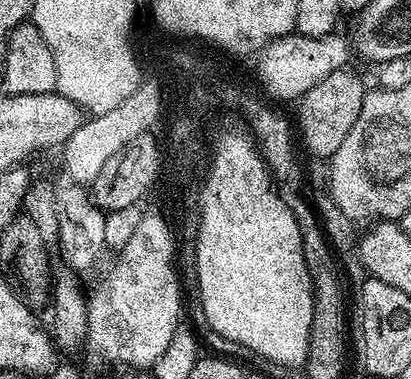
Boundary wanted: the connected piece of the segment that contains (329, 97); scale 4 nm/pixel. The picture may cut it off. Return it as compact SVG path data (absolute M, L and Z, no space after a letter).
M341 69L330 73L330 77L322 77L322 81L318 81L318 85L314 85L309 89L302 98L298 100L300 107L300 127L298 123L298 135L304 138L304 147L312 155L324 161L331 160L334 153L338 153L338 145L342 145L342 141L346 141L346 133L350 133L354 121L358 121L358 113L362 110L362 101L366 84L356 75L351 75L351 70Z

